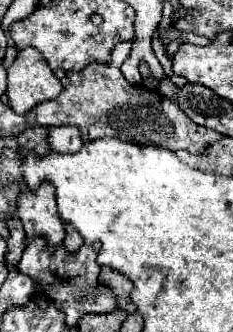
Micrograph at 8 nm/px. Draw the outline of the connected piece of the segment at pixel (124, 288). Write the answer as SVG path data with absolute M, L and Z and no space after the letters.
M101 268L99 282L105 284L105 286L109 286L117 294L117 308L125 310L127 314L133 314L137 310L137 306L129 298L131 292L133 292L133 282L127 280L123 274L119 274L119 272L111 270L111 268Z

